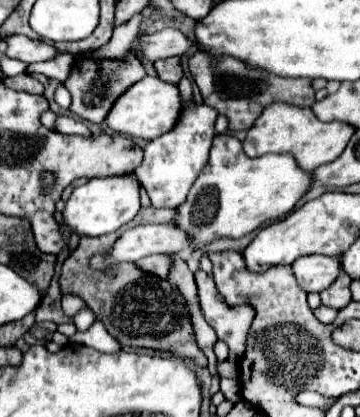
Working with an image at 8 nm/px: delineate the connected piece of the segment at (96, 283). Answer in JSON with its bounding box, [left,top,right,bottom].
[60,208,208,368]

